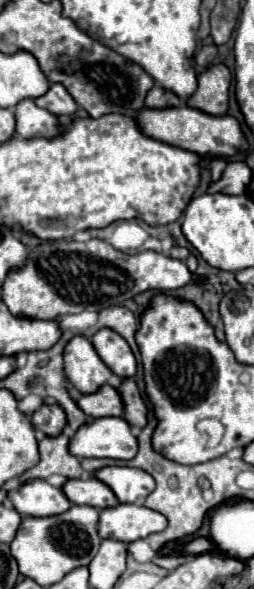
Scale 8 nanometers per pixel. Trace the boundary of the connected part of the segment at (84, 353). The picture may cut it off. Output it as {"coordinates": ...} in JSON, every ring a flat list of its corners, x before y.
{"coordinates":[[73,336,65,346,65,374,73,388,83,394,95,392,107,384,113,372,103,364,93,344,85,336]]}

